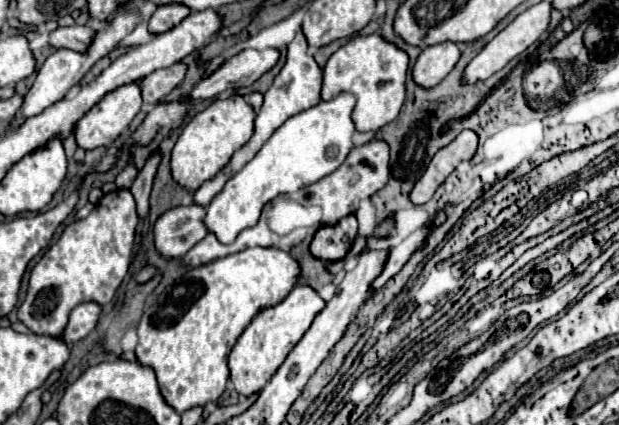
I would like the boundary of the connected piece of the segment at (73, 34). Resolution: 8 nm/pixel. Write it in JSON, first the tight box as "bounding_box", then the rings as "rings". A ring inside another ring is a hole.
{"bounding_box":[49,25,95,53],"rings":[[[89,25],[59,27],[49,37],[49,41],[55,49],[73,49],[77,53],[87,53],[93,39],[95,39],[95,29]]]}

